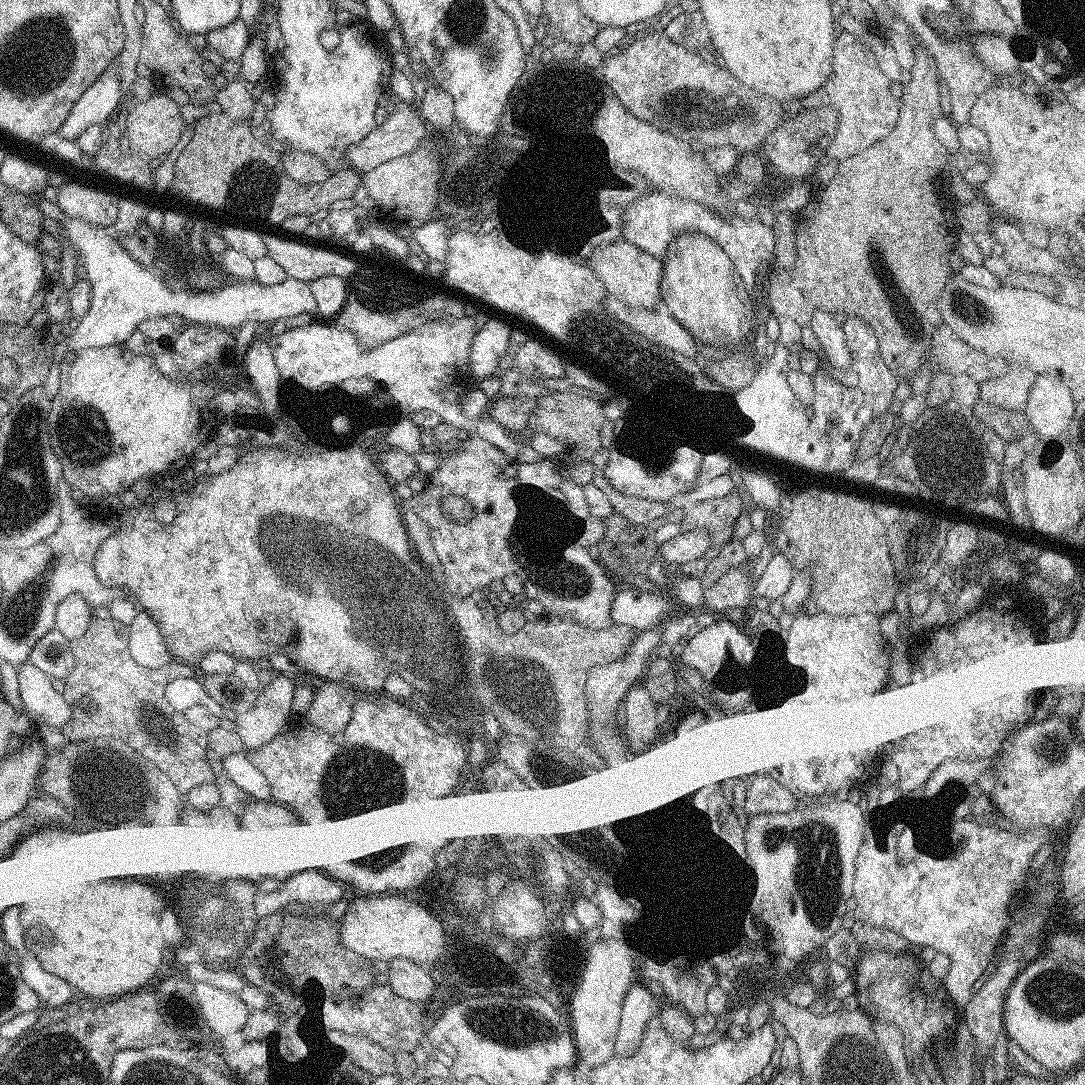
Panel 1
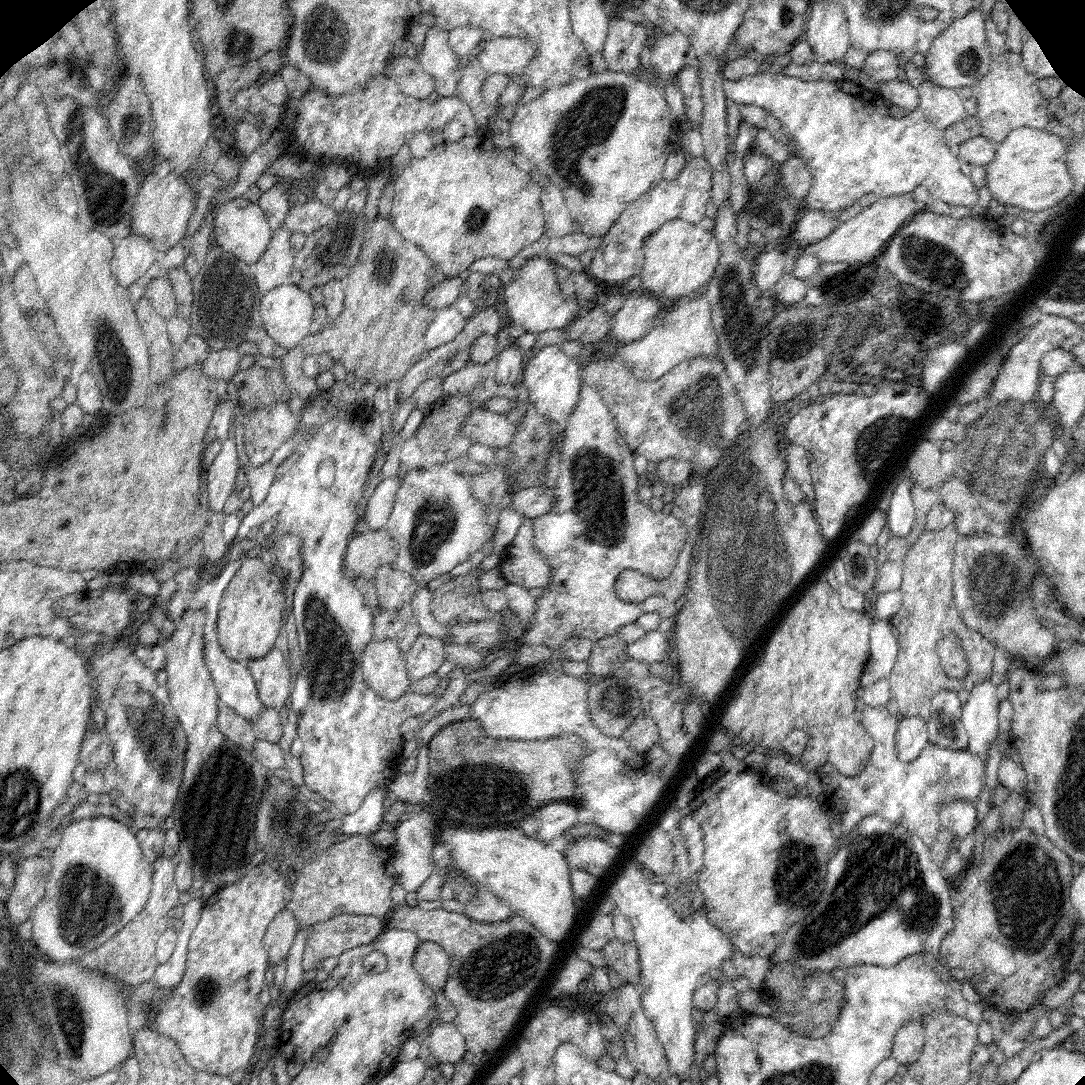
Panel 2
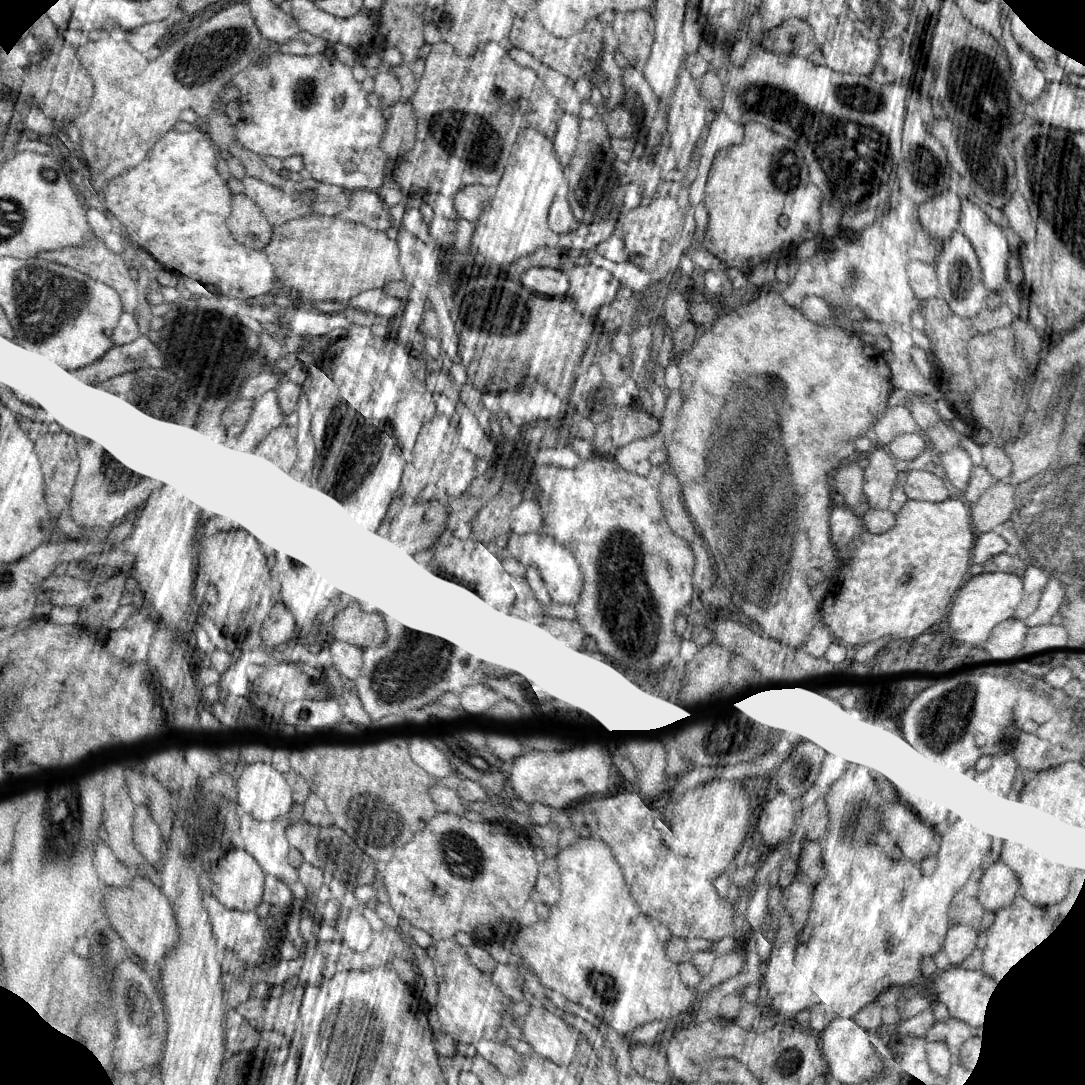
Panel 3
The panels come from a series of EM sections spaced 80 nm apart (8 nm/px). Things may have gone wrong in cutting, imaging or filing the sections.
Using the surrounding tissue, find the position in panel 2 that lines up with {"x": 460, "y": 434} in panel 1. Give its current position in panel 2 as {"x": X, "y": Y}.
{"x": 566, "y": 638}

